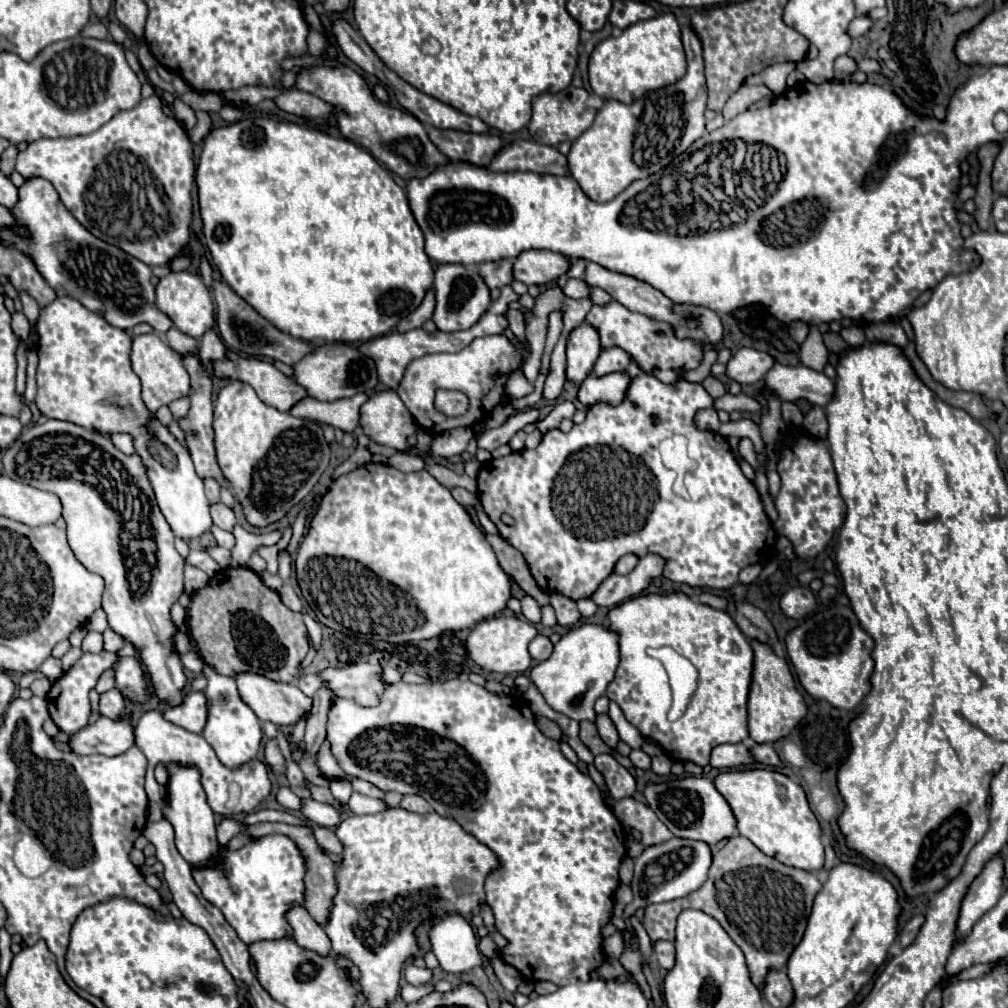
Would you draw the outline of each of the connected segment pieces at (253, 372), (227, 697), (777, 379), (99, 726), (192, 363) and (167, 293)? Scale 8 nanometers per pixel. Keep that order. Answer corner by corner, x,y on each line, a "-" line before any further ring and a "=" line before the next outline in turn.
227,351
227,355
223,359
213,361
213,375
221,377
221,379
231,379
231,381
239,379
243,383
249,383
263,403
267,403
267,405
271,405
271,407
275,407
279,411
289,411
299,399
307,397
303,387
299,387
293,379
285,377
279,369
273,367
273,363
261,361
261,359
255,359
255,357
241,357
241,355
233,353
233,351
=
203,665
203,675
207,677
207,699
209,699
209,719
203,731
205,741
215,749
219,761
229,769
239,769
241,765
253,761
261,747
261,725
257,715
239,699
235,681
217,673
211,665
=
775,363
769,369
765,383
767,383
765,393
775,391
783,401
809,399
813,405
819,405
819,407
825,407
831,401
835,391
833,379
805,365
785,367
=
125,713
121,719
99,715
95,723
85,725
73,733
67,743
77,755
121,755
135,745
131,715
=
187,355
183,357
183,365
187,367
189,375
191,375
191,391
189,391
189,397
191,397
191,409
187,413
187,417
183,417
179,421
179,425
183,427
183,431
187,433
187,445
189,445
189,453
191,453
191,459
195,463
195,471
201,479
205,477
213,477
217,479
221,485
229,487
227,481
223,479
221,471
219,471
219,465
217,465
217,459
215,459
215,447
213,447
213,407
211,407
211,379
207,375
207,371
199,365
199,359
197,355
=
179,271
165,275
157,285
157,307
173,321
173,325
195,339
201,339
205,331
209,331
215,323
215,305
213,299
203,285
203,279
191,271

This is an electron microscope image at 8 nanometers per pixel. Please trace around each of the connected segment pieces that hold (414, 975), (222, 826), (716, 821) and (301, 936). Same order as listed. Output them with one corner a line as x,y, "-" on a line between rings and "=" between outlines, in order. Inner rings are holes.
407,963
407,967
405,967
405,979
411,985
425,985
425,983
429,983
431,975
433,975
431,969
419,969
419,967
411,965
411,963
=
225,817
219,825
217,825
217,839
221,845
227,845
227,841
231,837
237,837
241,833
247,831
247,825
239,819
233,819
233,817
=
675,777
663,783
647,783
643,795
647,805
675,837
699,839
715,845
717,841
735,833
735,815
731,815
731,807
727,807
727,801
707,777
=
303,905
291,907
285,917
287,917
289,927
293,929
295,941
303,949
311,949
321,955
327,955
331,951
331,943
323,931
323,927
313,921
313,917
307,913
307,909

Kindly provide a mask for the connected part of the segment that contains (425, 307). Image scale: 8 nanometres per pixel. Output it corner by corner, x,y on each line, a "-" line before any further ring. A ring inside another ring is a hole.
429,289
423,303
411,315
407,315
407,319
399,321
397,331
411,331
415,327
421,327
427,319
431,319
433,309
435,309
435,293
433,293
433,289

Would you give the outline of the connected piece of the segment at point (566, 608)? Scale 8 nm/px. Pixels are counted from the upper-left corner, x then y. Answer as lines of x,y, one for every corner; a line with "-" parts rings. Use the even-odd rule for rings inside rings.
553,593
551,595
551,605
555,607
555,613
557,613
557,623
561,627
569,627
569,625
575,625
581,615
577,611
577,605
573,599
567,599
565,595
559,595
559,593

